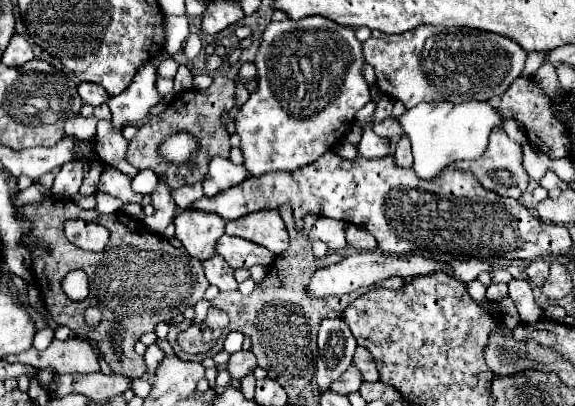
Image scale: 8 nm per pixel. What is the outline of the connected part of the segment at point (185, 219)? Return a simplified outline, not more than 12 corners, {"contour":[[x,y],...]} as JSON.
{"contour":[[181,212],[177,240],[197,260],[215,256],[225,220]]}

